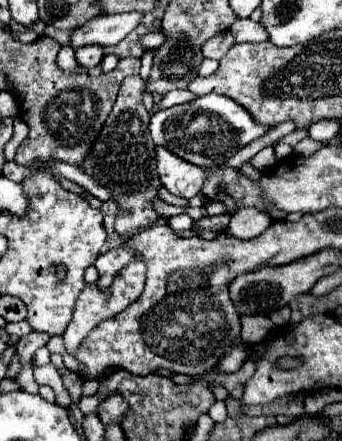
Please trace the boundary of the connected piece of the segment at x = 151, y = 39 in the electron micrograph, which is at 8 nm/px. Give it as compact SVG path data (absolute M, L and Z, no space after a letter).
M150 32L150 34L146 34L146 36L142 36L142 38L138 40L138 44L142 44L146 50L154 50L154 48L158 48L162 42L164 42L164 36L162 36L160 32Z

